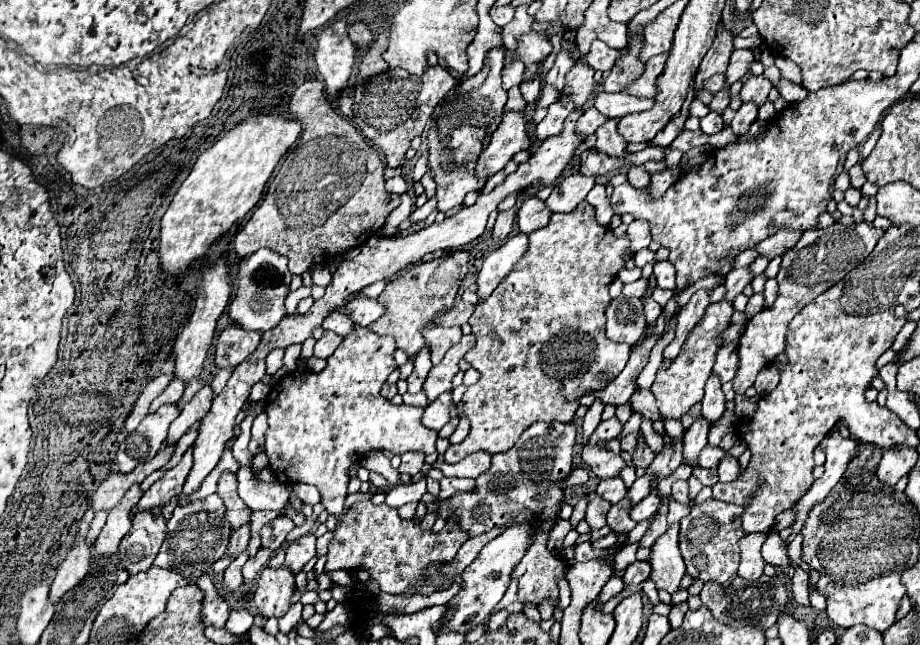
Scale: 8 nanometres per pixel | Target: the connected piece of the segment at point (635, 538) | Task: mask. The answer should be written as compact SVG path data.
M649 519L649 521L643 521L643 523L637 523L637 527L635 527L633 531L629 531L629 533L627 533L627 541L623 543L623 547L625 547L625 545L631 545L631 543L639 543L639 541L641 541L641 537L645 535L645 531L647 531L649 523L651 523L651 519Z

